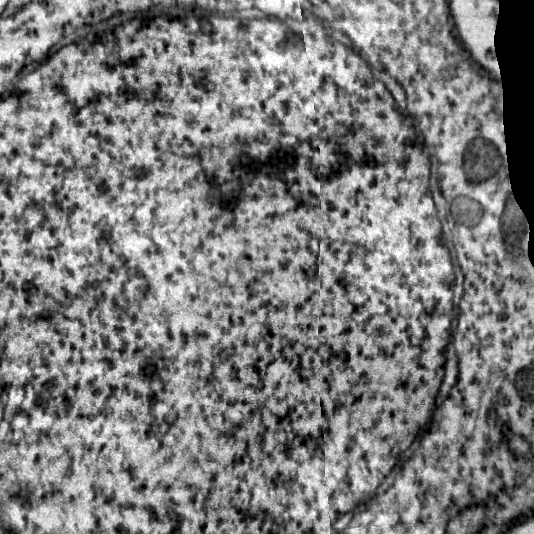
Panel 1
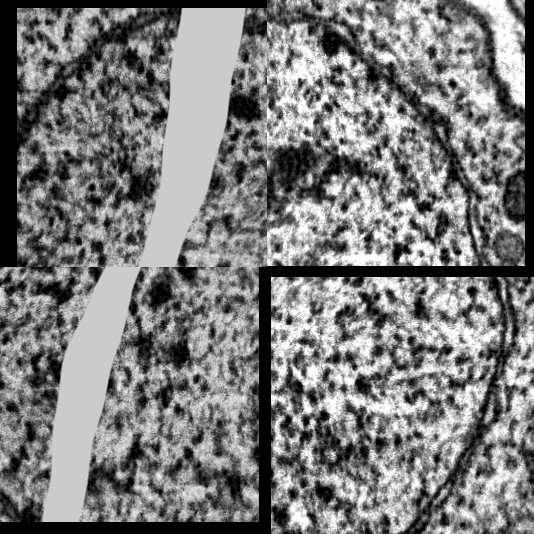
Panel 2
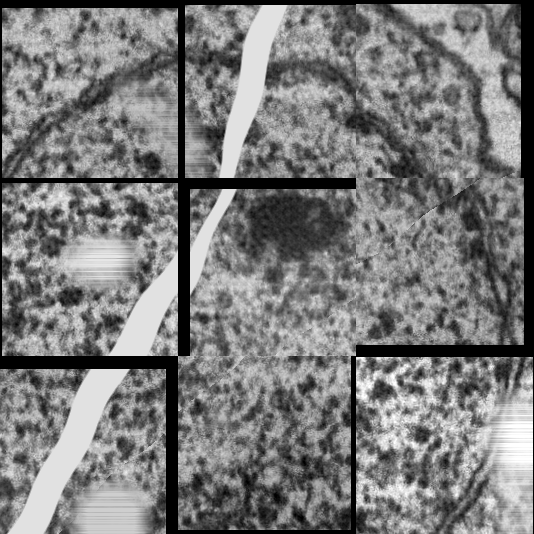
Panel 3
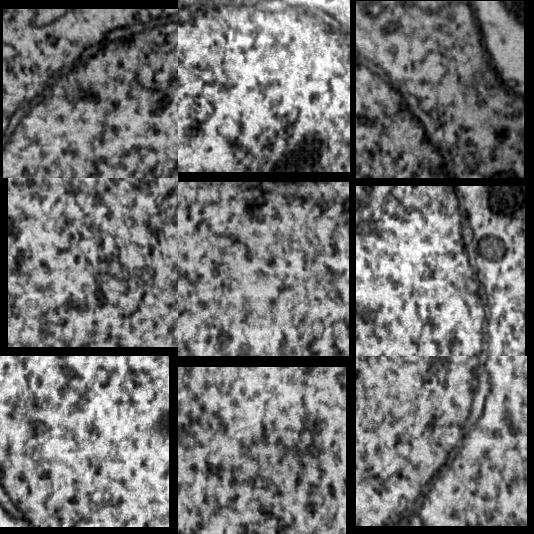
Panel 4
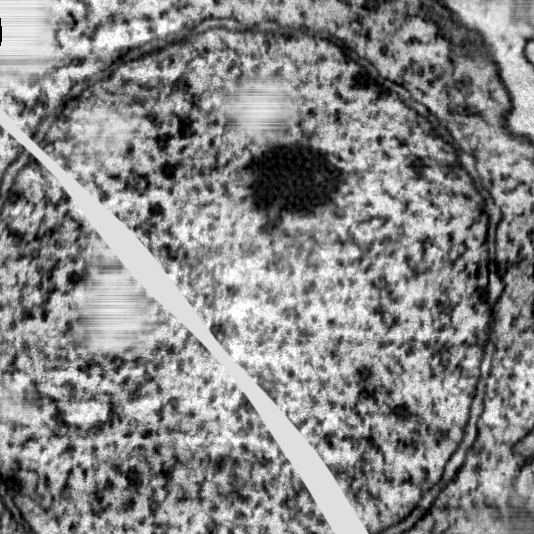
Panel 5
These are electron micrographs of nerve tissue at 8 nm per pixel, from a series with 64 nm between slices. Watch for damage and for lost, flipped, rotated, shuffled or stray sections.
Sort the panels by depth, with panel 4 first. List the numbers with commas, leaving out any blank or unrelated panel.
4, 1, 2, 3, 5

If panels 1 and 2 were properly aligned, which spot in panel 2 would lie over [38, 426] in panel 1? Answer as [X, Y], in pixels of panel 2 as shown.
[29, 398]

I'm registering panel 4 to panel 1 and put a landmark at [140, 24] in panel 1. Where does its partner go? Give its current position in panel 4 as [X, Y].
[176, 31]

